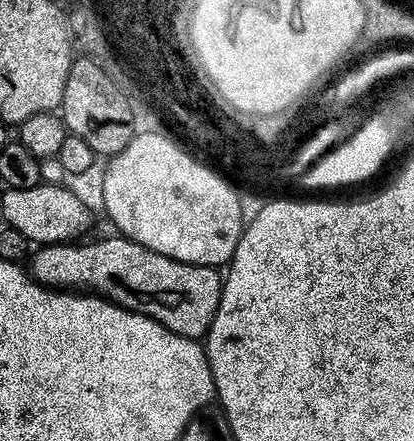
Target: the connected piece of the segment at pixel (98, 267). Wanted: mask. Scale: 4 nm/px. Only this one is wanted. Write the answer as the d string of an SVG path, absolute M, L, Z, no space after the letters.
M116 238L101 239L98 243L72 241L38 246L31 255L32 278L36 279L38 283L42 283L44 287L76 289L81 293L100 295L110 299L113 303L118 303L120 307L126 307L128 311L138 311L141 315L158 319L164 327L188 339L200 340L201 335L208 336L221 299L223 279L220 272L209 266L175 261L163 253L155 253L151 249L139 245L133 239Z

